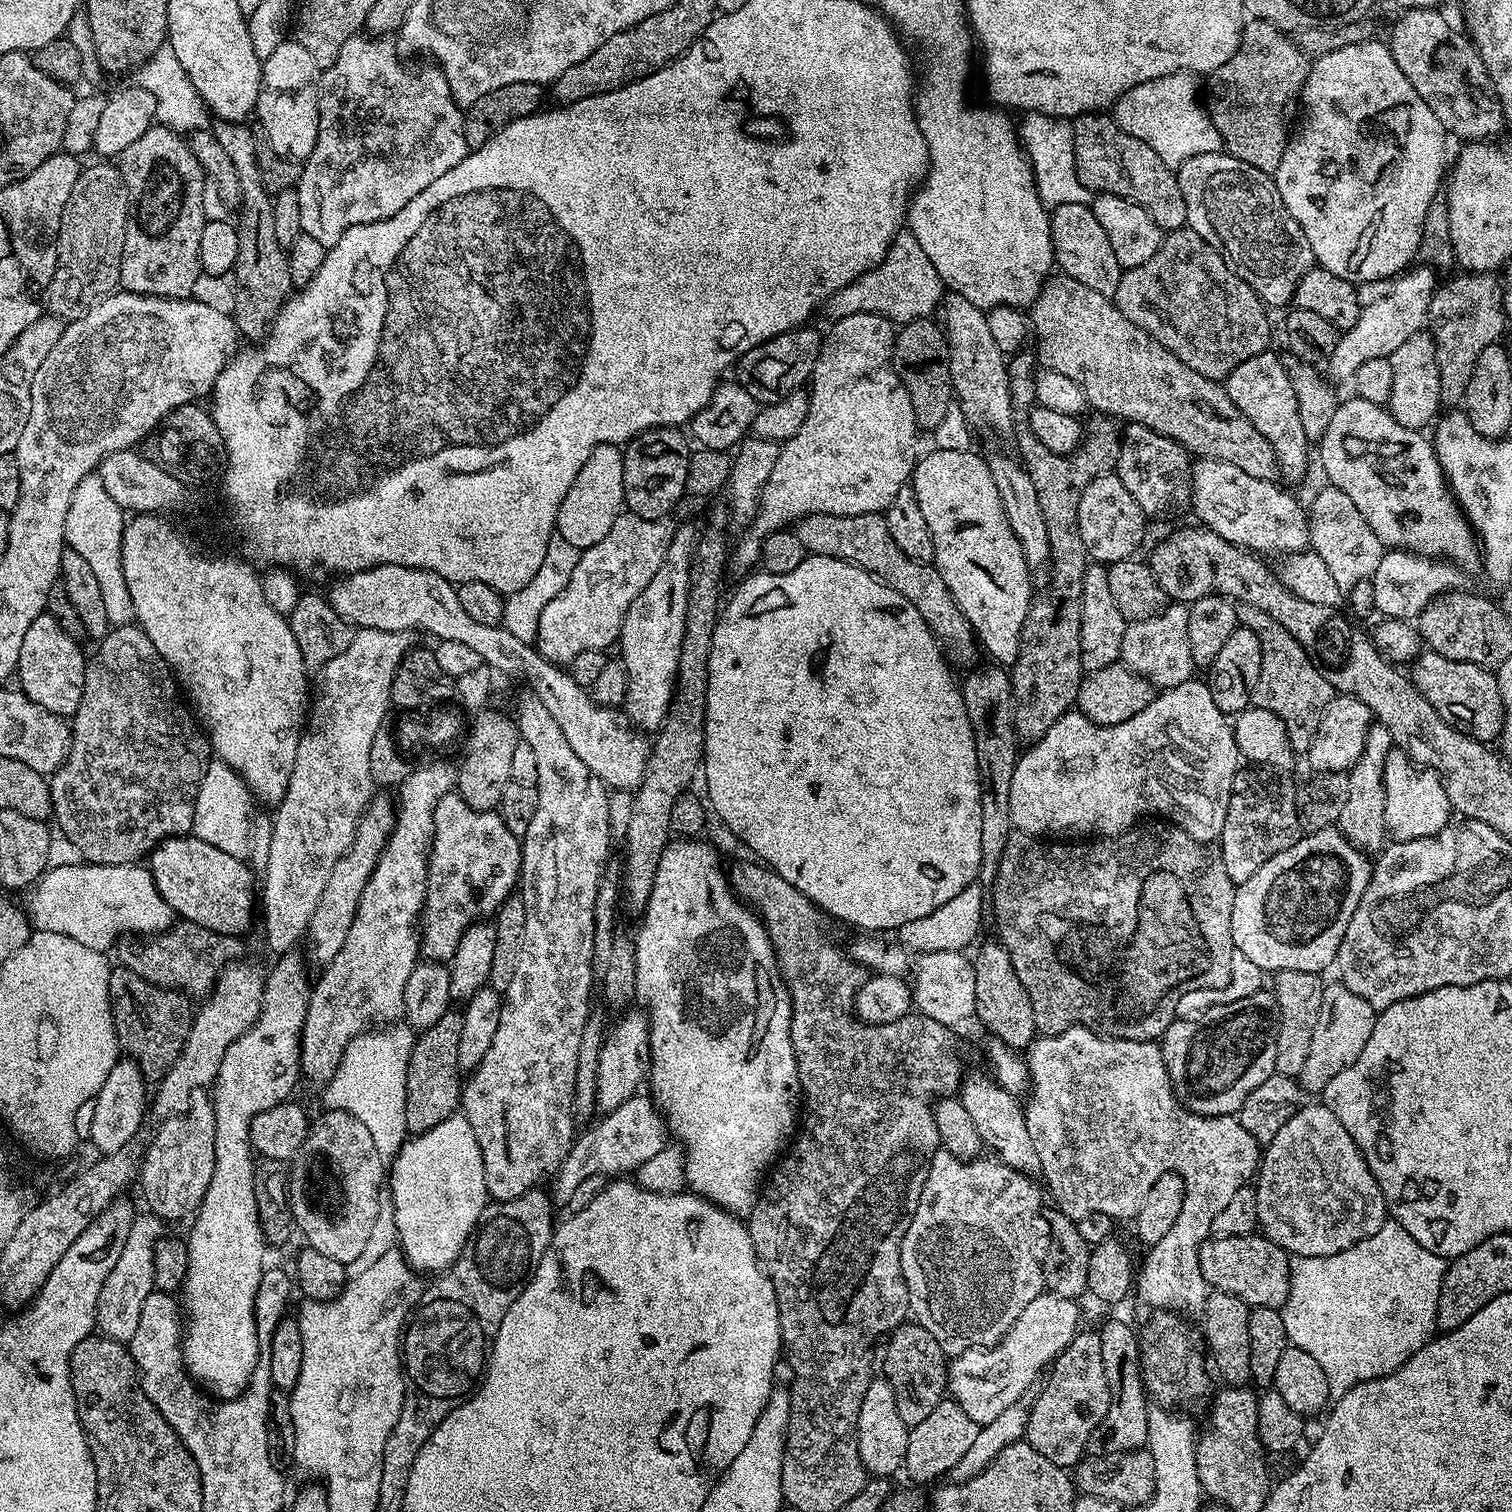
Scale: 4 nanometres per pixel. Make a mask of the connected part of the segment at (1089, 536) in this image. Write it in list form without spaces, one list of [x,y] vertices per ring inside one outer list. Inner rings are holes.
[[[1099,476],[1086,486],[1086,490],[1082,490],[1082,498],[1078,502],[1078,530],[1082,530],[1082,542],[1088,551],[1089,561],[1107,566],[1129,559],[1144,536],[1144,523],[1143,510],[1138,502],[1134,502],[1130,490],[1122,486],[1119,476]]]

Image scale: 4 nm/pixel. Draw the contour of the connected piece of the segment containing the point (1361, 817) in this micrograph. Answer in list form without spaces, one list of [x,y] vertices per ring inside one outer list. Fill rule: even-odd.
[[[1373,723],[1368,731],[1366,746],[1356,765],[1347,773],[1349,780],[1349,797],[1342,809],[1338,827],[1357,848],[1368,850],[1368,847],[1379,849],[1380,839],[1385,839],[1384,830],[1384,767],[1386,758],[1394,751],[1390,730],[1382,723]]]

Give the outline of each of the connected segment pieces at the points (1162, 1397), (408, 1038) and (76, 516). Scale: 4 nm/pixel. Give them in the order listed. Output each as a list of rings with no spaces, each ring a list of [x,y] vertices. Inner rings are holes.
[[[1167,1310],[1157,1311],[1153,1316],[1156,1317],[1145,1326],[1144,1332],[1142,1328],[1139,1333],[1140,1374],[1144,1378],[1147,1395],[1165,1410],[1179,1410],[1184,1414],[1192,1414],[1195,1408],[1207,1409],[1210,1393],[1213,1391],[1212,1380],[1208,1377],[1206,1352],[1198,1343],[1197,1333],[1195,1336],[1180,1321],[1183,1319],[1179,1315]]]
[[[396,1022],[376,1031],[380,1032],[366,1031],[361,1036],[354,1037],[346,1046],[338,1070],[323,1085],[323,1107],[328,1110],[342,1110],[346,1114],[354,1114],[354,1118],[358,1118],[358,1122],[362,1122],[362,1126],[370,1130],[370,1135],[374,1138],[374,1147],[378,1149],[380,1157],[388,1162],[400,1153],[400,1147],[409,1135],[404,1109],[406,1106],[406,1070],[409,1068],[410,1054],[413,1052],[416,1034],[404,1022]]]
[[[99,474],[82,478],[70,498],[70,510],[66,513],[64,538],[67,547],[74,549],[98,578],[98,587],[102,590],[102,602],[106,605],[106,618],[109,625],[131,624],[134,620],[130,590],[126,586],[126,578],[122,574],[122,542],[126,512],[110,498],[106,486],[102,484]]]

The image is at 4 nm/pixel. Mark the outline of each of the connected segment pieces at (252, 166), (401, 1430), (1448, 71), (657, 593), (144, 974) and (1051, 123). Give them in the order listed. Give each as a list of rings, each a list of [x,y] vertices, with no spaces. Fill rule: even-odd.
[[[220,122],[215,125],[214,135],[216,141],[226,150],[230,157],[230,162],[234,162],[234,170],[238,170],[238,182],[242,184],[242,198],[238,215],[240,220],[235,221],[236,233],[238,234],[238,258],[234,273],[236,275],[237,293],[234,297],[234,319],[237,329],[249,336],[249,341],[260,342],[265,339],[266,329],[275,320],[288,297],[293,295],[294,289],[290,278],[290,266],[288,265],[287,251],[278,242],[278,237],[274,235],[274,210],[272,209],[273,197],[264,188],[264,183],[260,177],[260,171],[256,165],[256,149],[258,141],[252,137],[252,132],[240,122]]]
[[[404,1390],[402,1414],[398,1414],[398,1422],[394,1422],[394,1430],[390,1430],[390,1438],[386,1438],[386,1450],[382,1450],[382,1482],[380,1483],[379,1507],[397,1507],[398,1501],[404,1494],[404,1487],[410,1478],[410,1470],[414,1466],[414,1458],[418,1450],[434,1434],[434,1430],[460,1403],[456,1398],[442,1400],[424,1400],[422,1390]]]
[[[1409,8],[1404,16],[1392,28],[1390,47],[1394,62],[1398,62],[1398,70],[1418,90],[1422,102],[1434,110],[1434,118],[1444,127],[1445,133],[1454,135],[1460,142],[1488,142],[1506,128],[1504,111],[1500,100],[1495,96],[1492,79],[1482,62],[1479,51],[1471,43],[1465,42],[1455,48],[1452,45],[1452,28],[1446,17],[1436,8]]]
[[[692,524],[677,527],[672,535],[672,544],[666,550],[666,558],[662,566],[658,566],[658,574],[650,578],[646,590],[630,602],[630,610],[626,610],[626,618],[622,622],[622,630],[618,641],[620,648],[619,659],[628,673],[628,689],[622,705],[622,711],[628,716],[637,729],[652,734],[659,729],[668,717],[668,708],[672,705],[672,694],[676,690],[676,671],[678,658],[682,650],[682,638],[686,634],[686,608],[690,598],[690,572],[692,570],[692,556],[696,552],[698,528]]]
[[[187,922],[173,923],[167,932],[147,938],[135,934],[125,934],[115,945],[114,952],[120,955],[119,963],[125,968],[134,970],[138,978],[146,978],[151,984],[170,988],[185,994],[199,984],[215,985],[221,968],[227,968],[244,952],[241,941],[235,936],[218,934],[206,930],[197,924]]]
[[[1027,112],[1018,126],[1018,139],[1035,175],[1039,198],[1050,208],[1058,205],[1091,203],[1093,193],[1082,185],[1074,163],[1073,128],[1063,117]]]

